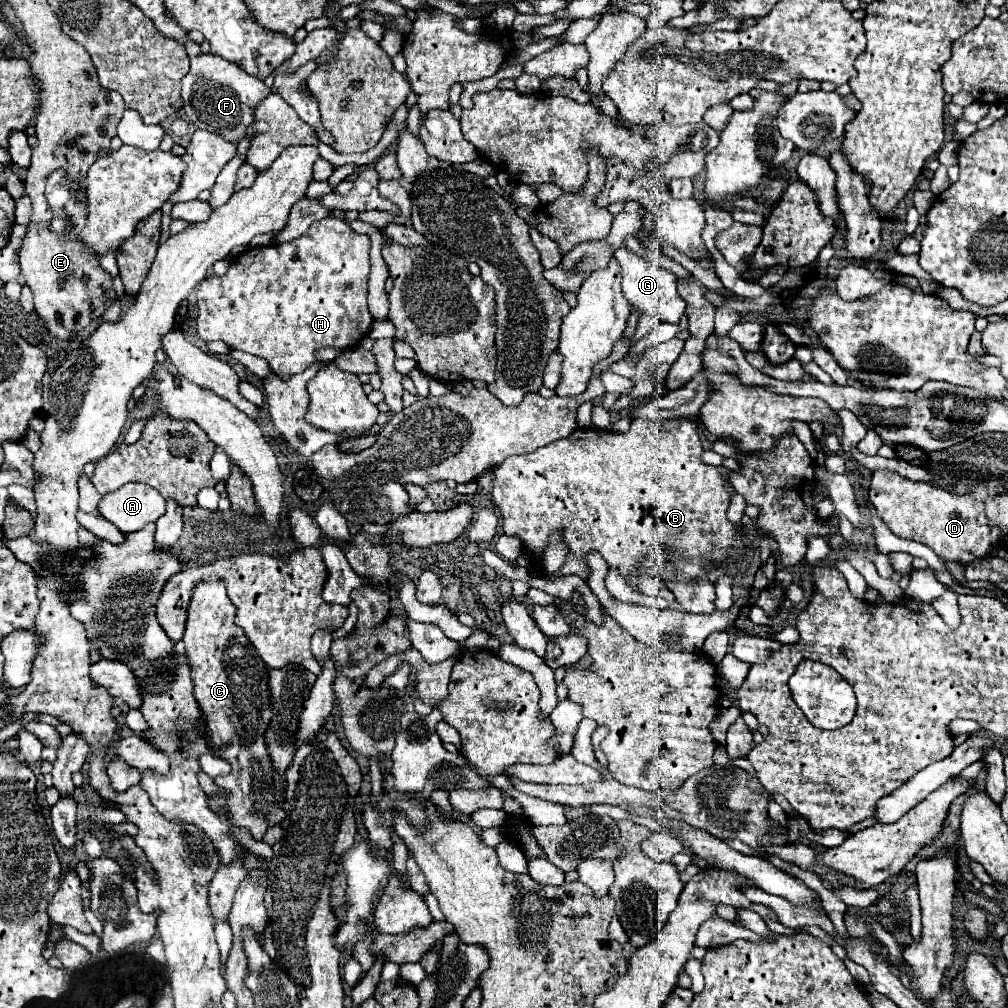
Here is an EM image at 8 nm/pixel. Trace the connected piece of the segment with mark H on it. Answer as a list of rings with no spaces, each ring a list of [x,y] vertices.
[[[323,218],[297,240],[249,248],[231,260],[225,276],[209,276],[197,290],[197,332],[209,340],[221,340],[233,350],[241,350],[267,360],[271,370],[289,380],[317,362],[317,350],[347,350],[361,344],[369,334],[373,318],[367,310],[369,280],[369,236],[357,234],[345,220]]]

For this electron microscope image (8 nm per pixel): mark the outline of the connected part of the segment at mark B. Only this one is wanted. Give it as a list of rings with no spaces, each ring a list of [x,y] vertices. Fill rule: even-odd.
[[[633,420],[631,422],[631,428],[629,432],[625,434],[619,434],[619,432],[607,432],[607,430],[597,430],[597,428],[577,428],[575,432],[571,432],[567,438],[561,438],[557,442],[551,442],[543,448],[537,448],[533,454],[525,454],[525,456],[511,456],[509,460],[505,460],[503,464],[499,464],[495,468],[495,484],[493,484],[493,490],[491,490],[491,498],[495,502],[495,506],[499,506],[501,510],[501,526],[503,526],[503,532],[505,534],[517,534],[523,542],[523,548],[525,552],[535,558],[535,554],[539,554],[543,548],[545,548],[545,542],[547,542],[547,536],[553,532],[553,530],[559,530],[565,538],[565,544],[569,546],[571,554],[569,554],[569,560],[565,562],[565,566],[561,568],[561,576],[565,574],[577,574],[581,578],[585,578],[589,574],[589,570],[585,568],[585,564],[581,564],[581,556],[589,550],[599,550],[599,554],[607,560],[609,568],[617,568],[625,580],[631,584],[631,574],[637,572],[647,572],[651,576],[659,576],[657,572],[663,568],[663,580],[691,580],[695,578],[701,568],[705,568],[711,560],[715,564],[721,564],[721,562],[729,562],[729,560],[741,560],[743,556],[743,540],[739,540],[739,534],[735,530],[735,524],[729,522],[727,518],[727,506],[729,506],[729,492],[725,490],[725,484],[723,484],[723,476],[719,474],[719,470],[715,466],[707,466],[703,460],[701,460],[701,452],[703,452],[703,446],[701,446],[701,440],[699,440],[699,434],[697,434],[697,424],[693,420],[663,420],[663,422],[657,422],[657,420]]]

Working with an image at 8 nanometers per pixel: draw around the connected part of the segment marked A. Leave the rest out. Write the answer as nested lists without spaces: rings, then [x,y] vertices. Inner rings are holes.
[[[125,484],[103,496],[101,514],[123,532],[135,532],[155,522],[165,512],[165,500],[147,484]]]

